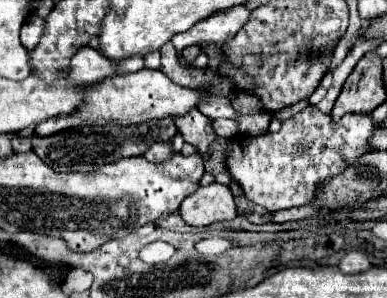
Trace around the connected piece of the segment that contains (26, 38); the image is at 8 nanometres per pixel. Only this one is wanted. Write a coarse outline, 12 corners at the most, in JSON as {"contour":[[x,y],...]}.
{"contour":[[29,16],[21,28],[21,44],[33,50],[45,20]]}

